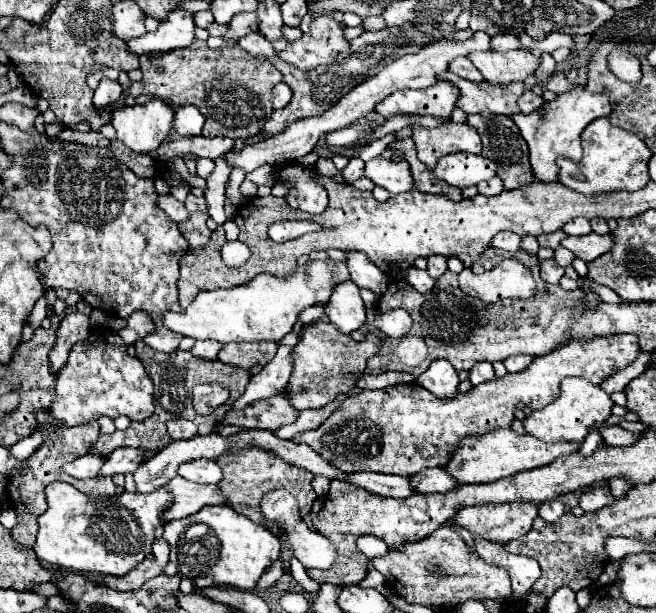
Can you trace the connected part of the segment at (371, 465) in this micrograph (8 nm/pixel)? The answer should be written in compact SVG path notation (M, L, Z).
M613 335L613 337L597 337L591 341L569 341L565 347L555 349L549 355L535 357L533 363L521 373L507 373L505 377L495 377L493 381L481 383L473 387L469 393L459 393L455 399L435 399L425 387L417 383L401 383L381 391L363 391L359 395L347 397L341 407L317 429L305 431L303 435L295 435L293 441L307 443L319 455L323 455L329 463L339 467L341 471L375 471L375 473L393 473L411 477L427 467L445 467L451 461L455 447L459 441L471 435L485 435L499 427L509 427L513 421L513 411L517 403L523 403L531 409L541 409L559 395L561 379L575 375L585 377L591 383L601 383L615 369L625 369L639 355L639 343L635 335Z

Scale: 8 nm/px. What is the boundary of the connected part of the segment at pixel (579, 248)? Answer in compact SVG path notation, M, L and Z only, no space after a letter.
M589 233L587 237L565 237L561 241L561 245L569 251L575 253L575 257L591 263L597 257L601 257L605 251L611 249L613 239L611 235L597 235L597 233Z

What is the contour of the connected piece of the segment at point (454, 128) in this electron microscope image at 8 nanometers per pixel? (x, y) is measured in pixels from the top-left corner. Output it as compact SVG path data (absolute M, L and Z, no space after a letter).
M443 123L435 129L413 125L413 141L417 147L417 157L429 169L437 165L437 161L449 153L481 153L481 139L475 127L467 123Z

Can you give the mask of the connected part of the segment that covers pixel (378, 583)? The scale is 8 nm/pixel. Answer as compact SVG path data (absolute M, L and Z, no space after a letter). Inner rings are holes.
M369 571L367 573L367 577L359 583L361 587L373 587L373 589L377 589L379 593L383 593L385 597L389 597L391 593L389 593L389 589L387 589L387 583L385 583L385 579L383 579L383 575L379 573L379 571Z

